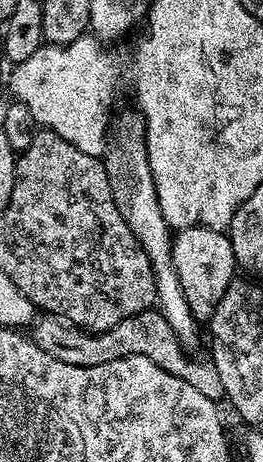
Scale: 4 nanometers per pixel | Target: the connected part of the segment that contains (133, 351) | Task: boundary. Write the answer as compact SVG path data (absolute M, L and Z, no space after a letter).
M150 309L143 313L135 313L135 317L127 317L127 321L119 321L115 329L106 331L82 331L71 321L58 315L42 314L34 318L31 324L31 338L43 353L51 353L51 357L59 357L59 361L67 361L67 365L107 365L107 361L119 361L119 357L135 357L142 355L147 361L155 361L161 369L167 369L175 377L187 381L194 389L199 389L203 397L214 401L225 399L223 381L219 381L219 373L208 358L192 359L188 355L186 344L175 337L171 325L161 316L160 310Z

